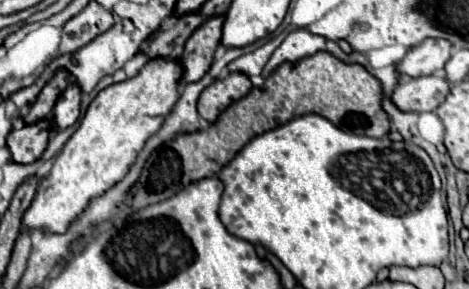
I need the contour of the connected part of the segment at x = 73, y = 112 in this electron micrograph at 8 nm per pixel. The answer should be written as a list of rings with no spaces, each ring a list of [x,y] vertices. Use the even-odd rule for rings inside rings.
[[[72,84],[60,94],[52,110],[52,132],[66,130],[78,120],[78,116],[80,116],[80,88]]]

